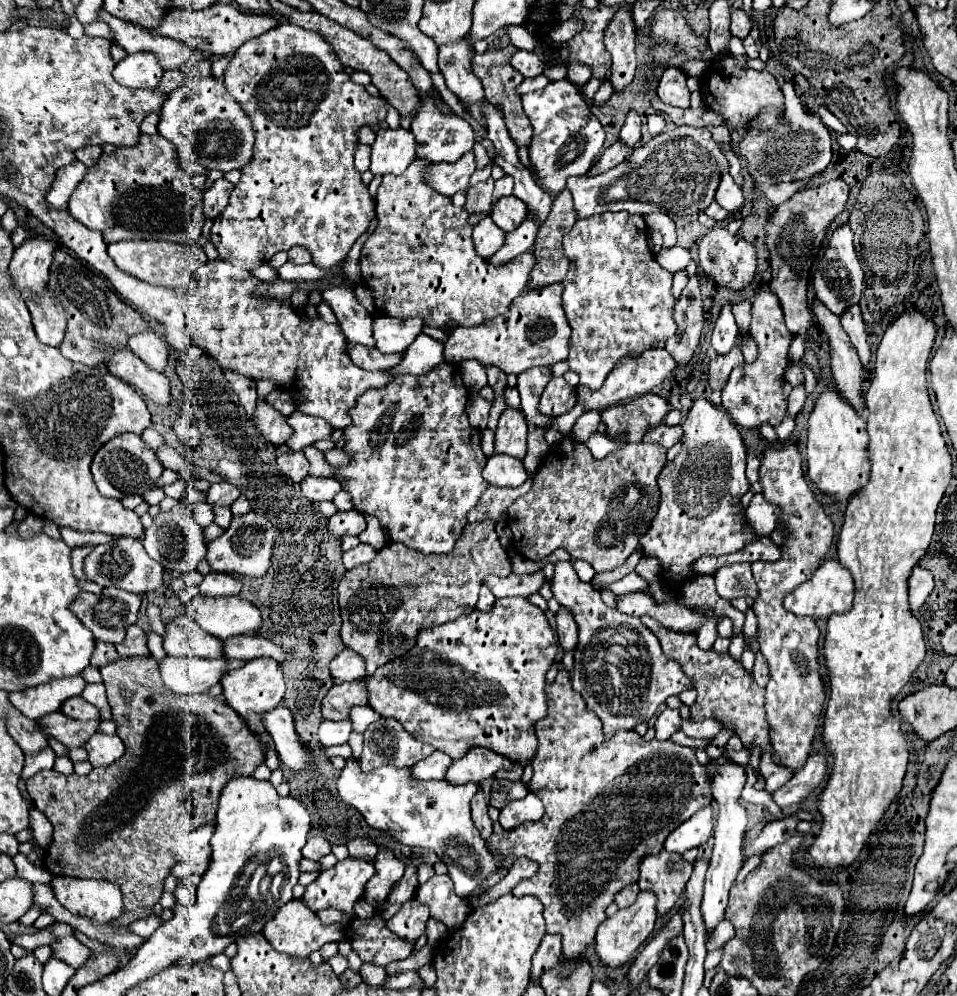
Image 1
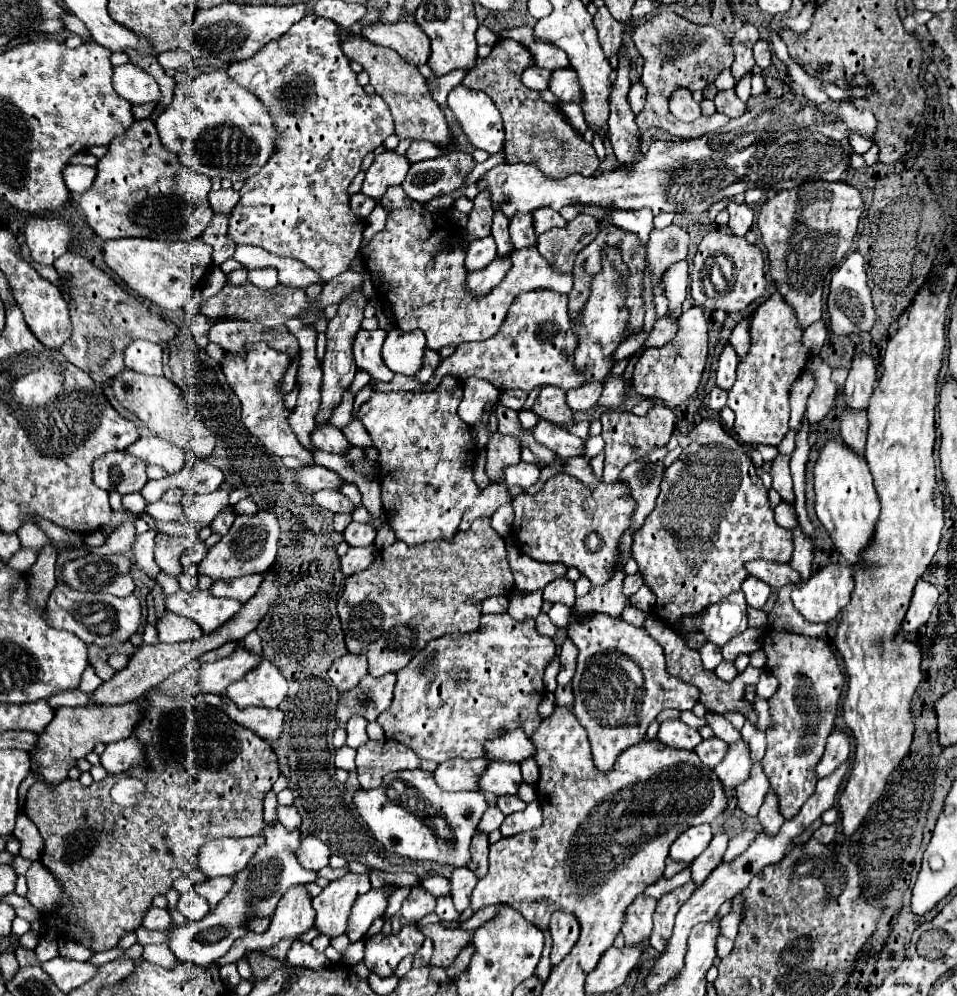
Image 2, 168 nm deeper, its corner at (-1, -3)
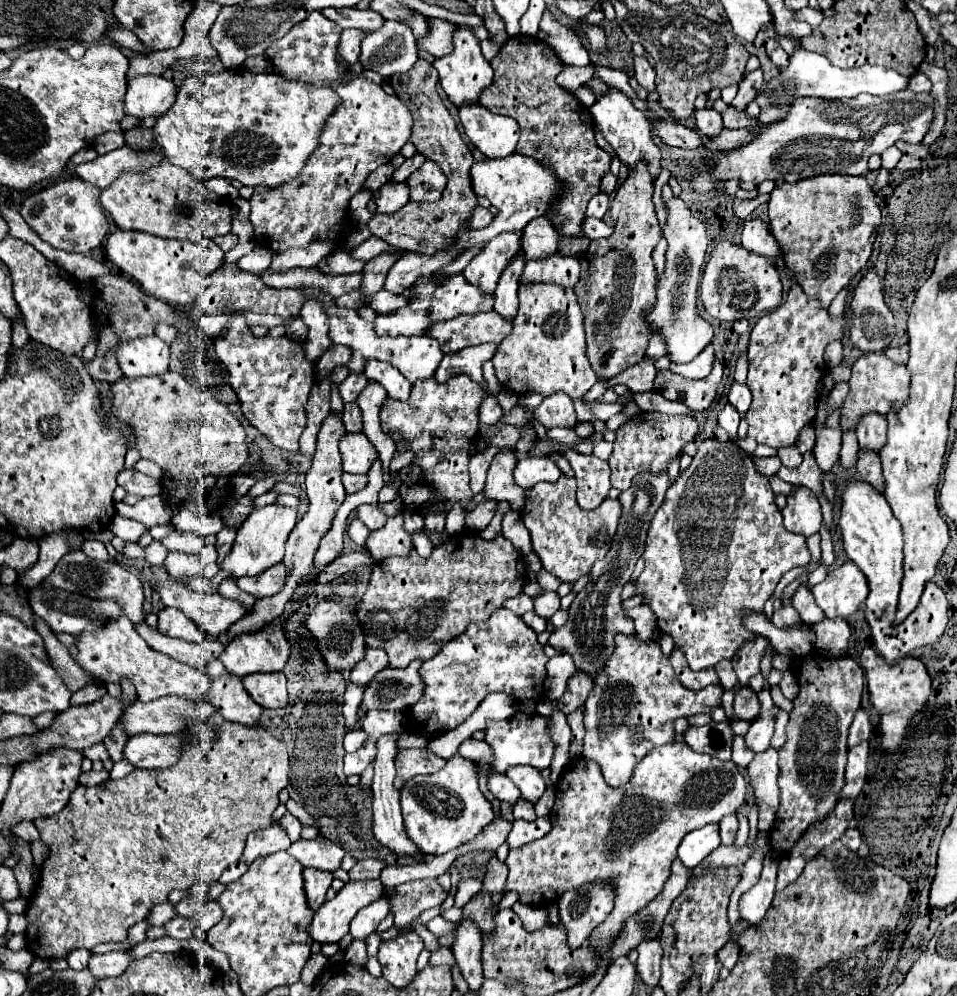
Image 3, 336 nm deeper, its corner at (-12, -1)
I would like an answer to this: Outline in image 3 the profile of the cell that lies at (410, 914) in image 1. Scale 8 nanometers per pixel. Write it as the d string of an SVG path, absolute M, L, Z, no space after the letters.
M436 879L410 881L396 887L396 891L396 897L390 897L390 909L394 915L394 927L398 929L410 925L422 911L440 907L448 897Z

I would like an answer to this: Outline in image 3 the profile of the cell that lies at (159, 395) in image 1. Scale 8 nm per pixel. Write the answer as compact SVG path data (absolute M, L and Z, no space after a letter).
M174 371L156 377L124 377L112 383L112 393L112 413L132 425L140 455L164 469L162 483L172 503L204 515L218 507L228 493L230 475L238 473L248 461L246 431L228 407L192 387Z

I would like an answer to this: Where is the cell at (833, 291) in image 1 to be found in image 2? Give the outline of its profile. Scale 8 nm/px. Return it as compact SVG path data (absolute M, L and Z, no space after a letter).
M859 251L849 253L845 257L845 261L833 271L831 287L829 287L829 299L827 299L827 311L829 311L833 333L843 335L843 337L857 337L861 333L871 331L871 327L875 325L871 289L867 285L865 263L863 263L863 257Z

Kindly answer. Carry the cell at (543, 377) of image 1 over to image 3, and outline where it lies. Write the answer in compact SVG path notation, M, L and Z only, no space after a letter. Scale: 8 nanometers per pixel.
M568 447L562 453L572 469L574 477L578 481L578 503L582 509L594 509L598 507L610 489L610 467L606 461L598 459L596 455L580 455L574 447Z

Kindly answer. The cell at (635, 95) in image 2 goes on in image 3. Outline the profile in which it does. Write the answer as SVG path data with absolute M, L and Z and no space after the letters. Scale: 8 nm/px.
M634 57L634 77L638 79L638 83L652 93L654 91L654 79L656 79L656 71L654 67L646 61L646 57Z

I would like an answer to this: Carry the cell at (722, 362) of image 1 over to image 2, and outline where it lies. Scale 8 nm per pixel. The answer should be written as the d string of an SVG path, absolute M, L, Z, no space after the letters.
M715 387L715 389L709 393L709 403L707 403L707 407L709 407L711 411L717 411L717 413L719 413L725 405L727 405L727 393L721 391L719 387Z

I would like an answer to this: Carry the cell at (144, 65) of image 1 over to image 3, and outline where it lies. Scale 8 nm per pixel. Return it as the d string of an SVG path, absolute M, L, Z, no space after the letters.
M138 75L128 81L126 91L126 115L134 117L160 117L176 99L176 87L172 81L158 75Z

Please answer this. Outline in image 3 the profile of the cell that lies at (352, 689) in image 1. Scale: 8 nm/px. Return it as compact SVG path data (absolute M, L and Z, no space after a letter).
M416 659L404 669L386 667L380 673L376 673L376 677L366 685L360 709L402 711L416 703L422 697L422 679L418 675L420 665L422 661Z

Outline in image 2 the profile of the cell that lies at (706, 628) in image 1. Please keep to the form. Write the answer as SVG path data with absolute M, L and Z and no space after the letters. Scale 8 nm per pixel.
M705 643L699 653L701 653L701 659L703 659L703 667L707 671L715 671L715 667L723 661L721 649L715 643Z

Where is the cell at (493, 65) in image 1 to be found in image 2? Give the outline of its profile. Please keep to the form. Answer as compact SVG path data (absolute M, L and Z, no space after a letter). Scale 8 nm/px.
M501 39L493 45L493 51L485 59L477 59L475 69L465 75L463 85L487 93L499 109L505 127L503 151L507 163L535 163L547 177L553 179L573 173L595 175L599 169L595 149L583 141L583 137L571 127L563 113L551 109L551 105L543 101L539 91L531 91L523 85L521 73L531 65L535 65L535 61L525 45L513 39Z

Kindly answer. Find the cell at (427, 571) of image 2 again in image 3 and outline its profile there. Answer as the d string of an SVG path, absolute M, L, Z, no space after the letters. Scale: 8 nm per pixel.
M464 531L452 535L438 545L428 559L416 553L416 547L410 549L410 555L388 557L374 565L372 577L364 597L356 605L358 625L362 629L366 647L380 647L388 653L390 667L408 667L410 661L430 659L440 651L448 641L462 635L470 623L488 621L490 615L502 607L504 599L516 597L522 591L526 581L526 563L524 557L514 549L514 545L496 535L486 541L474 531Z

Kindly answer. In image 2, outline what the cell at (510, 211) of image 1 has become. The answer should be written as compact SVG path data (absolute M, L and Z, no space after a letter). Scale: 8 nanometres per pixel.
M517 213L515 219L509 223L509 231L511 231L511 243L515 245L515 249L537 245L537 235L535 235L531 213Z

